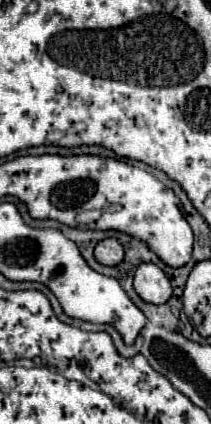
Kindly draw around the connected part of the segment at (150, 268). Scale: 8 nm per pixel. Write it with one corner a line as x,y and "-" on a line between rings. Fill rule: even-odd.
141,263
135,271
135,291
147,303
167,303
173,295
173,287
165,271
155,263

